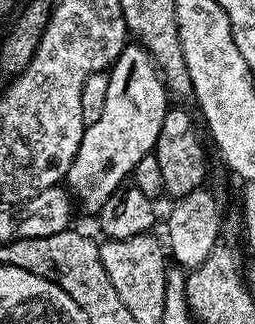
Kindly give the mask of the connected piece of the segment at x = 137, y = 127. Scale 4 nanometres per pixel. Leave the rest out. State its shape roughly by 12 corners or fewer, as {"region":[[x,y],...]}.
{"region":[[122,45],[107,104],[67,175],[101,211],[156,151],[171,106],[142,46]]}

